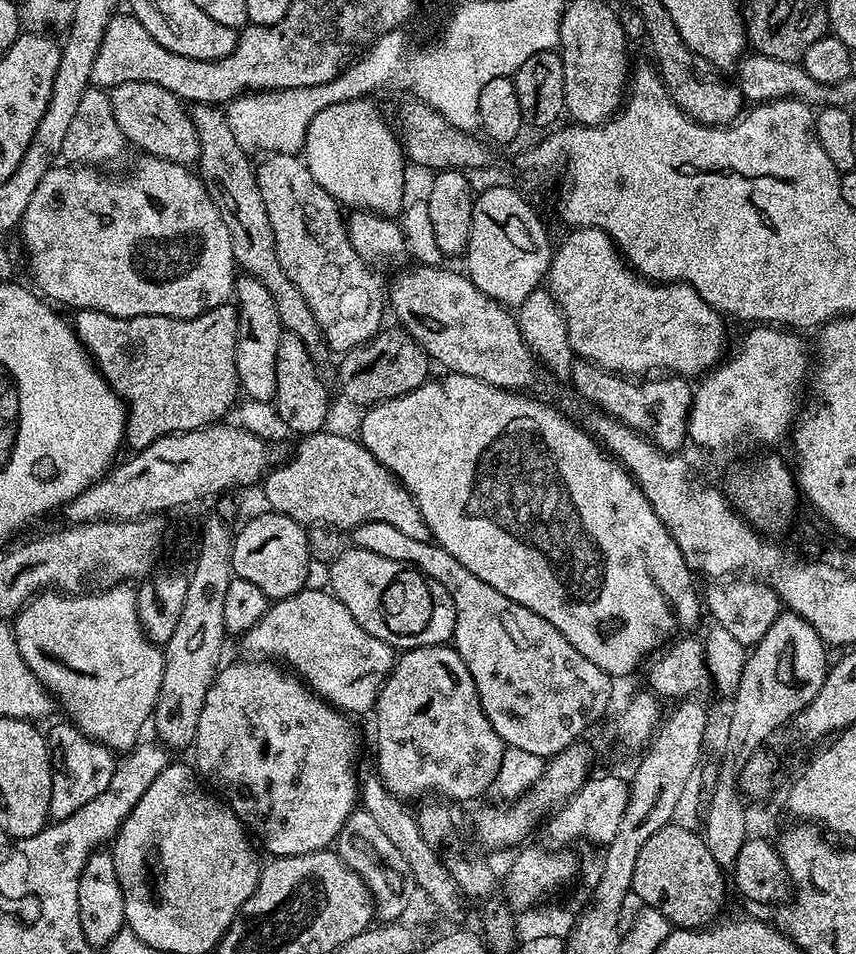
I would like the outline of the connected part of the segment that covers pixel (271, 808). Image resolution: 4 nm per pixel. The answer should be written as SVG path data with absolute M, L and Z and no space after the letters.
M243 659L237 664L225 663L210 686L198 718L195 771L219 793L245 829L264 843L266 851L272 852L268 854L301 856L325 851L335 841L346 818L358 808L356 759L360 748L356 743L360 736L352 725L353 717L332 707L279 663Z

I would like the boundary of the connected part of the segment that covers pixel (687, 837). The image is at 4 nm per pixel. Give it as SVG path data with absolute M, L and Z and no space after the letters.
M673 822L662 826L662 830L651 835L646 841L646 846L642 846L638 862L634 862L631 895L637 896L642 902L641 905L660 912L669 925L680 930L696 930L701 926L711 925L717 919L715 916L723 910L724 903L728 900L728 888L730 892L730 884L729 881L728 884L724 881L724 874L725 869L715 861L714 855L707 848L705 837L699 831L691 832L690 829L683 828L679 822Z

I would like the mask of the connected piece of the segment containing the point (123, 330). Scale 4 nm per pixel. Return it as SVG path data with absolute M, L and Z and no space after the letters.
M231 303L220 304L217 308L212 308L210 311L204 312L200 316L190 318L189 320L175 320L169 316L131 316L130 318L122 318L121 316L111 316L105 312L99 312L98 310L86 310L85 308L79 309L79 311L75 313L75 316L76 320L74 319L74 327L76 330L76 336L80 340L80 343L84 345L88 355L91 356L93 360L95 360L96 367L99 368L100 372L104 376L104 379L108 381L108 384L111 385L112 390L118 393L121 400L123 400L126 405L128 421L124 424L124 439L126 441L127 447L130 446L132 447L132 450L139 450L145 448L146 446L150 446L154 441L156 441L158 438L162 438L163 436L172 436L175 432L193 432L199 428L205 428L208 424L221 423L221 421L227 417L224 415L226 415L227 412L231 410L232 403L235 402L236 396L238 397L238 389L240 387L240 383L236 377L236 339L238 338L238 311Z

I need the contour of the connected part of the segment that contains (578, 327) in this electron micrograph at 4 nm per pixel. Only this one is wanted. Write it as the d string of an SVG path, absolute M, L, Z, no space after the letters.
M581 226L567 234L569 236L561 244L559 241L555 245L546 288L564 311L570 346L579 359L629 378L640 378L645 374L699 377L725 359L724 347L728 344L725 317L710 307L693 288L657 286L633 272L615 242L600 228Z

